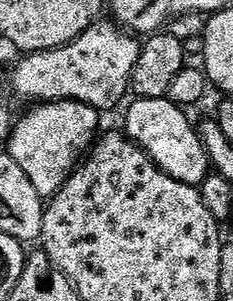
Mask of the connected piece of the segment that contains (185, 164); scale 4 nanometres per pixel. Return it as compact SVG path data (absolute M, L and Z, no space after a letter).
M134 98L129 104L125 135L150 155L152 162L156 162L156 166L164 170L164 174L193 188L197 188L206 176L211 175L210 159L204 150L204 142L200 138L195 121L192 122L186 117L189 116L187 109L178 108L170 100L160 98Z

